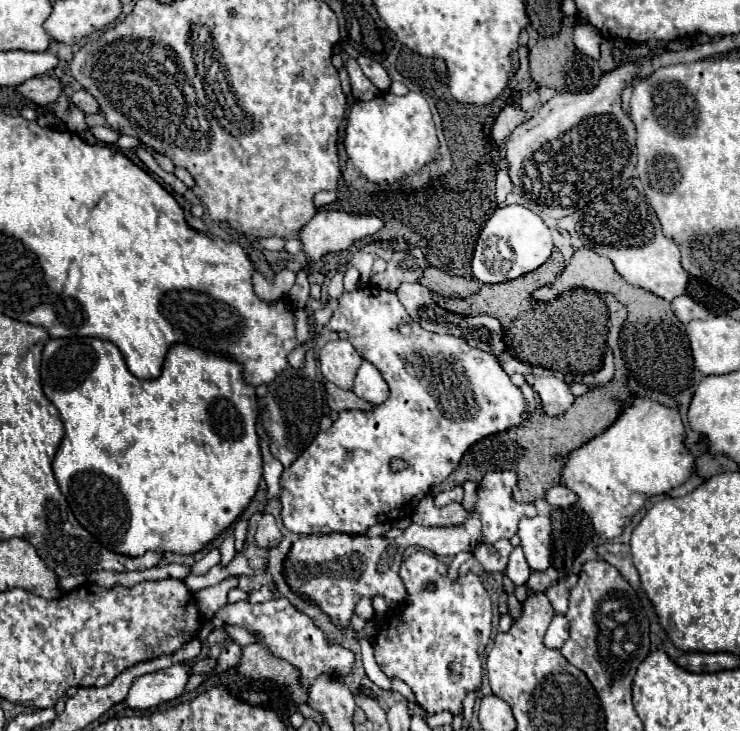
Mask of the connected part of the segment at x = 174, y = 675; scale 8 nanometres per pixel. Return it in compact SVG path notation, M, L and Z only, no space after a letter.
M174 664L166 670L144 674L132 684L126 696L126 704L130 708L146 710L158 706L160 702L174 700L184 694L188 680L190 680L188 664Z

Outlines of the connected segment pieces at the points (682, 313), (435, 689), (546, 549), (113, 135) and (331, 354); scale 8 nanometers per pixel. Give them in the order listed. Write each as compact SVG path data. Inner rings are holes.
M682 294L676 300L672 300L672 310L682 324L688 324L696 318L708 318L708 310L702 304L694 302L688 294Z
M420 550L402 560L398 574L406 586L406 600L398 610L390 610L384 616L380 630L374 636L374 658L388 678L398 678L412 688L416 702L426 710L426 714L436 714L442 710L458 714L466 692L480 688L482 682L480 658L484 656L484 648L492 632L490 596L476 574L468 572L456 580L450 580L448 566L436 556ZM428 584L434 584L434 590L430 590Z
M550 516L524 518L518 524L518 536L522 540L520 546L524 550L528 566L534 572L546 572L550 568Z
M94 126L92 128L92 134L100 140L100 142L104 142L104 144L116 144L116 140L120 138L120 134L116 132L116 130L112 130L112 128L106 128L106 126Z
M348 340L326 342L320 350L320 372L326 380L334 382L338 388L350 390L354 384L356 368L362 364L362 358Z

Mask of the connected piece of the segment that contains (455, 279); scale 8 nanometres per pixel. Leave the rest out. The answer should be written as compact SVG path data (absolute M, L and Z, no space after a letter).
M428 266L424 270L420 284L424 284L428 290L438 292L446 298L466 298L466 296L472 296L478 290L478 282L462 278L462 276L446 274L446 272L442 272L434 266Z

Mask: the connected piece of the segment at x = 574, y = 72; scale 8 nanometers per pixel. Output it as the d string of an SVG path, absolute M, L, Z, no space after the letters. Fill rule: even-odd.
M564 18L562 30L558 36L540 38L536 42L536 46L530 48L530 76L538 86L548 86L548 88L554 88L558 92L582 92L582 90L594 88L592 58L582 54L574 46L572 32L574 32L574 20Z

